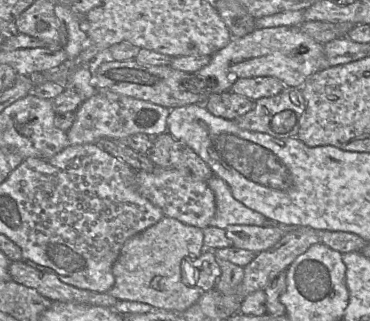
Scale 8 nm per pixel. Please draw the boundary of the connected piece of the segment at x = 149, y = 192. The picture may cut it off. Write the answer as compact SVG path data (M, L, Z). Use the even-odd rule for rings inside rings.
M156 165L152 172L136 171L135 177L137 192L160 208L165 216L202 230L210 226L215 215L216 204L215 195L208 182L192 179L190 175L181 173L177 169L166 169Z

